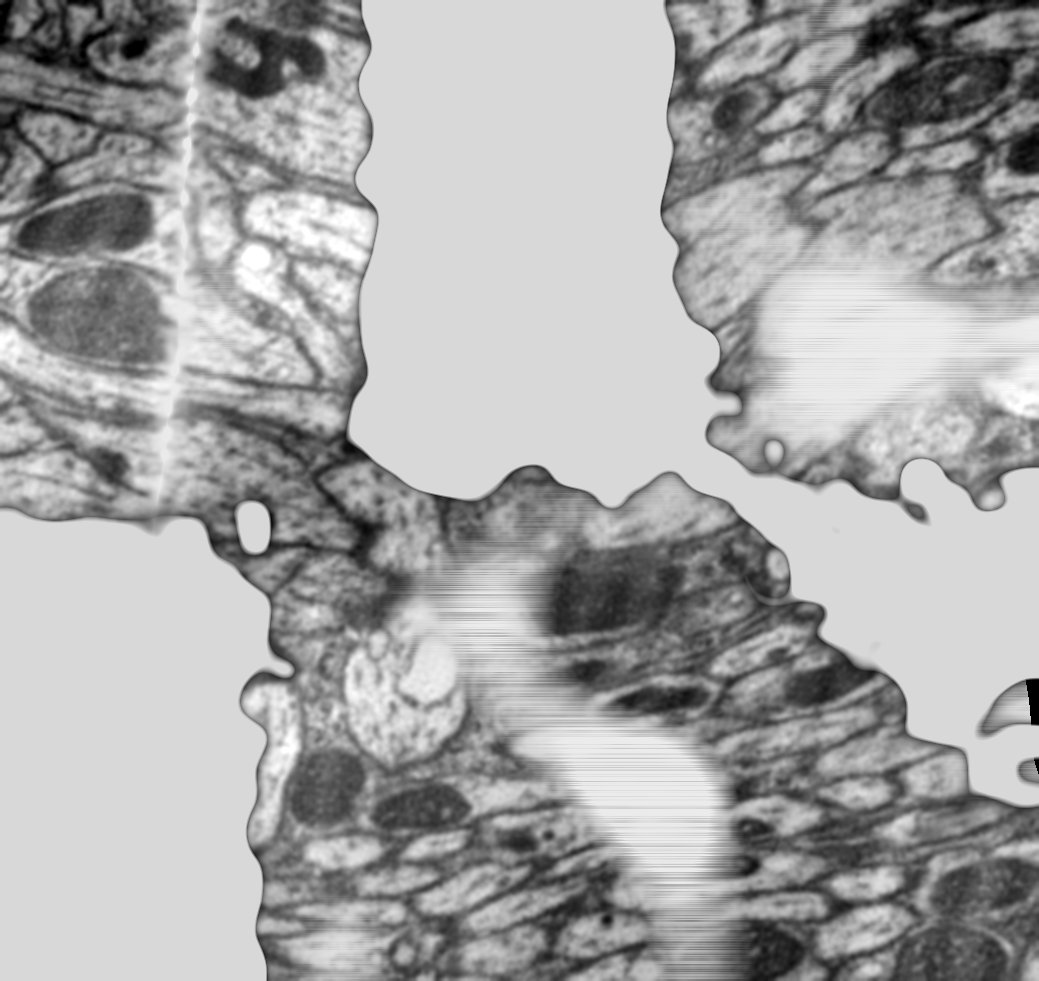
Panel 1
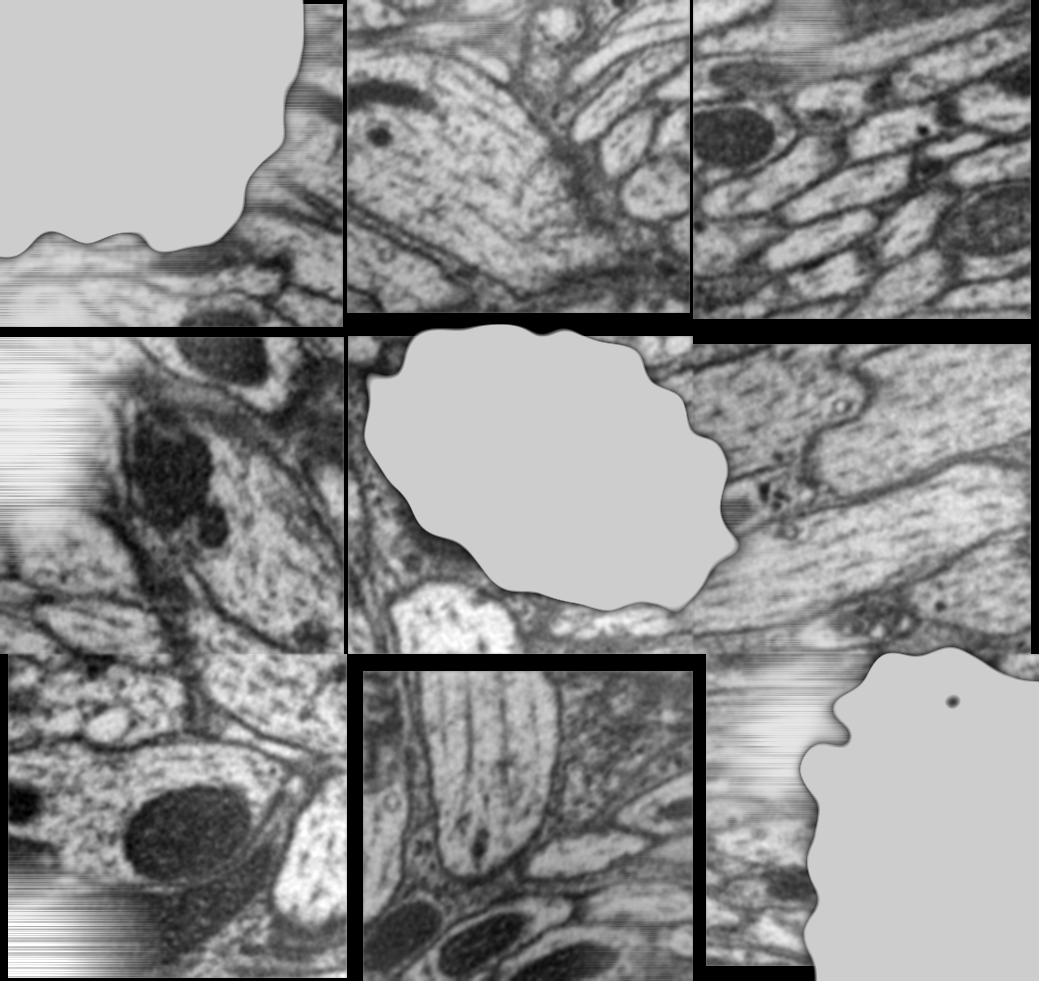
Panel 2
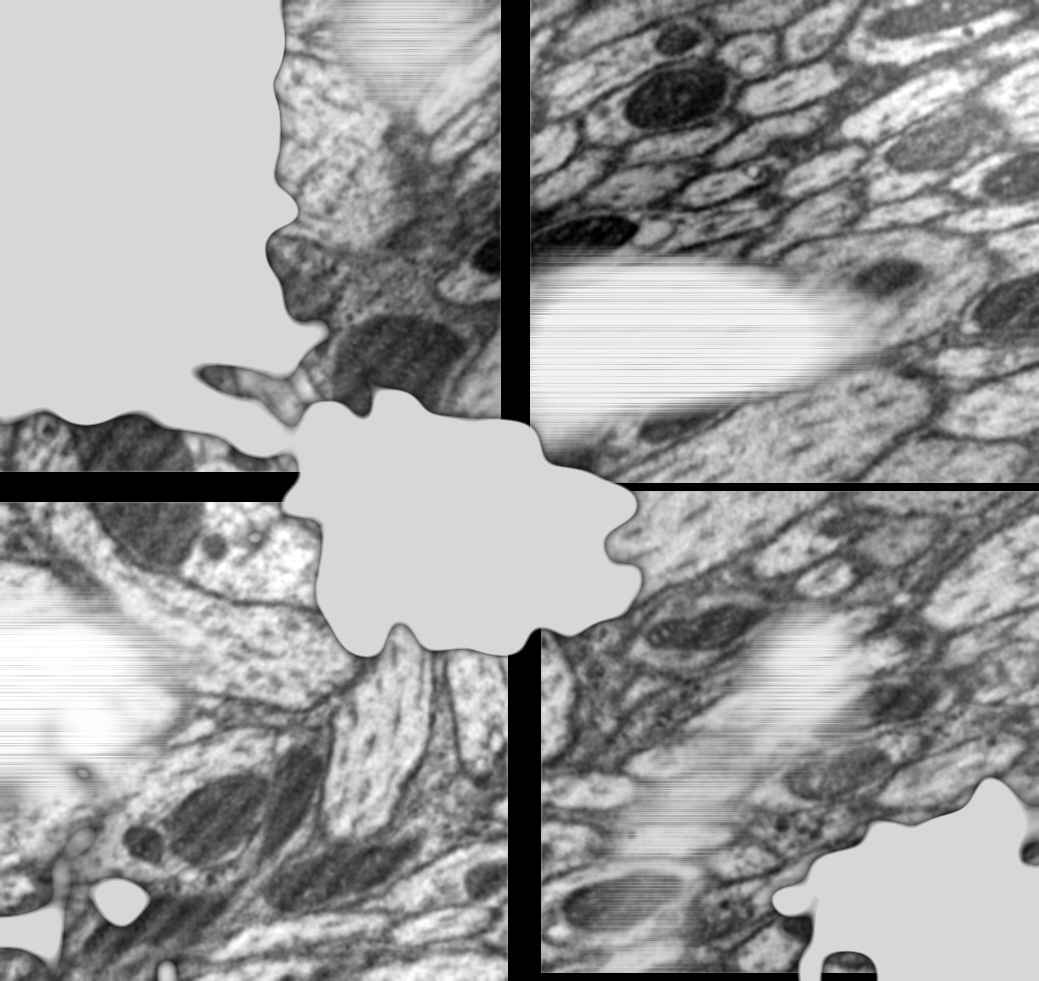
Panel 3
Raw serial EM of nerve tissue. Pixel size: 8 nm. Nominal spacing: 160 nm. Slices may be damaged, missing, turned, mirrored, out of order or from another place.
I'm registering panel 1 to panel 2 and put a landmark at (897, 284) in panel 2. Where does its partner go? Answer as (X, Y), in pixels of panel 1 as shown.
(803, 170)

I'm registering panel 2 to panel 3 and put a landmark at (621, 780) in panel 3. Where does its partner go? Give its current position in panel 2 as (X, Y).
(559, 846)

